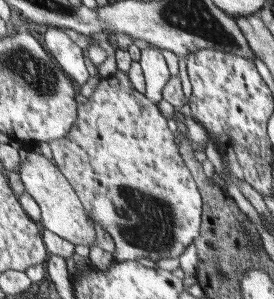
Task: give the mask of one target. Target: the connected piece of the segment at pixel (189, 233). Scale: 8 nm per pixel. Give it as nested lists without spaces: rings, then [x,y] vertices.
[[[116,70],[115,74],[108,78],[101,78],[92,95],[87,98],[88,102],[80,104],[78,121],[71,131],[63,139],[54,139],[49,141],[52,149],[53,159],[58,168],[67,176],[67,179],[74,185],[86,207],[86,212],[91,220],[97,222],[105,231],[107,231],[113,241],[115,241],[116,251],[113,253],[114,261],[132,261],[135,259],[147,258],[152,261],[160,259],[176,259],[183,256],[189,246],[194,245],[197,237],[202,235],[202,223],[204,216],[204,199],[194,173],[186,164],[183,157],[181,145],[175,141],[175,133],[167,127],[167,118],[161,114],[159,107],[154,101],[151,101],[146,94],[139,93],[133,83],[129,81],[127,74],[123,71]]]

